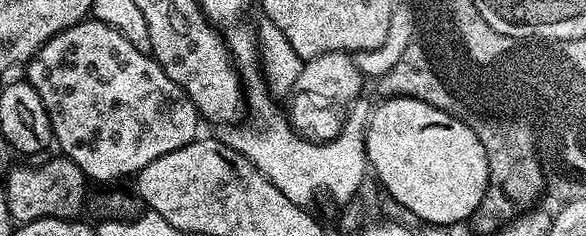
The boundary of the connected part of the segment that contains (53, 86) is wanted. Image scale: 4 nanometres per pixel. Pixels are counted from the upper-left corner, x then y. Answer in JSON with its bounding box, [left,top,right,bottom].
[26,18,202,182]

